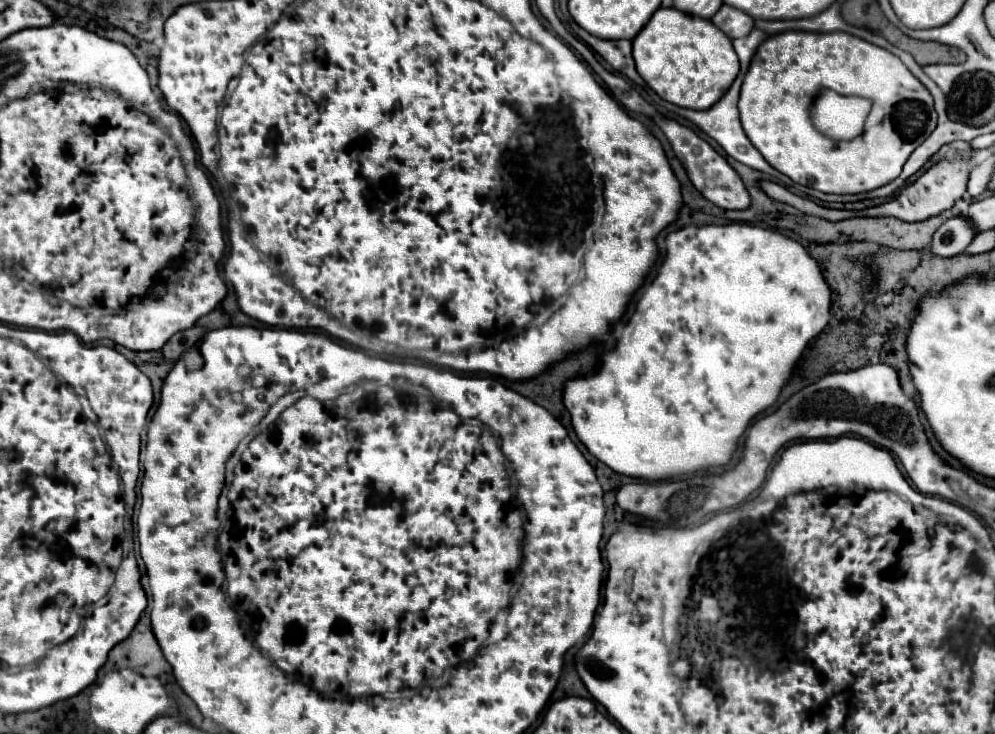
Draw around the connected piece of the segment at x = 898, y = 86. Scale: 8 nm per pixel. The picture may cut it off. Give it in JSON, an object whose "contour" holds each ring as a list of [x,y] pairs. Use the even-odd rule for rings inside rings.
{"contour":[[[789,30],[769,36],[755,52],[751,66],[743,78],[739,96],[741,124],[753,146],[763,154],[763,158],[795,180],[797,184],[833,192],[833,194],[859,194],[875,190],[901,174],[903,164],[911,152],[927,140],[927,136],[937,126],[937,112],[933,112],[933,98],[929,90],[907,70],[907,66],[889,50],[879,48],[863,38],[851,36],[847,32],[803,32]],[[819,88],[831,88],[845,96],[861,96],[873,102],[867,116],[867,126],[855,140],[831,140],[823,136],[811,122],[809,96]]]}

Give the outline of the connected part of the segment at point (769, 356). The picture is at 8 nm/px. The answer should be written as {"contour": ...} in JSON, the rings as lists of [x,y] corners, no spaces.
{"contour":[[[730,222],[723,225],[709,224],[709,226],[689,224],[681,230],[669,232],[665,238],[665,260],[661,262],[657,276],[645,286],[633,316],[625,324],[621,324],[615,348],[601,354],[601,364],[593,374],[575,376],[563,382],[563,402],[571,412],[571,422],[577,432],[577,438],[587,446],[587,450],[597,460],[607,464],[613,472],[631,478],[643,478],[647,482],[672,481],[681,478],[683,474],[701,475],[710,469],[713,471],[724,469],[731,462],[749,422],[759,412],[773,406],[783,386],[791,380],[793,370],[803,356],[801,348],[805,350],[809,342],[815,336],[819,336],[823,328],[829,324],[831,318],[829,310],[831,310],[831,288],[827,280],[823,280],[817,260],[799,242],[783,236],[777,230],[765,230],[748,223]]]}

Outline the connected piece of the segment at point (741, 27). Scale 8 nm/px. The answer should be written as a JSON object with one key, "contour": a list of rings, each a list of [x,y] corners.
{"contour":[[[723,4],[723,8],[719,8],[719,12],[711,18],[711,22],[719,30],[723,30],[731,40],[743,38],[753,30],[753,18],[747,16],[745,12],[739,12],[737,8],[727,6],[727,4]]]}

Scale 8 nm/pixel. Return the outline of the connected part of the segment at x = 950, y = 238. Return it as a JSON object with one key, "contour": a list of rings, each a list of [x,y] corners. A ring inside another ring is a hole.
{"contour":[[[959,214],[951,220],[947,220],[933,236],[931,252],[937,256],[955,256],[965,252],[965,248],[971,244],[971,240],[979,234],[975,224],[965,214]]]}

